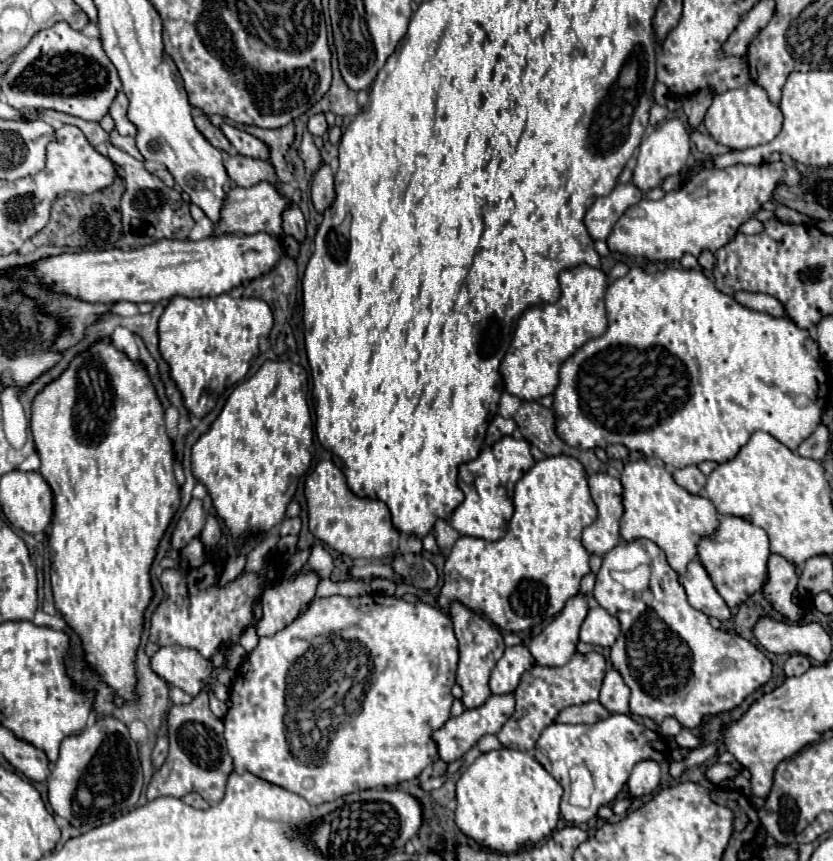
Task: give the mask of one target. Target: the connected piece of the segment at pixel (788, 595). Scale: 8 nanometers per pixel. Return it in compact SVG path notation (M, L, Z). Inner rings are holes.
M770 555L768 559L768 585L764 591L770 597L770 605L786 615L790 621L802 617L798 605L792 603L792 593L798 589L798 565L786 557Z

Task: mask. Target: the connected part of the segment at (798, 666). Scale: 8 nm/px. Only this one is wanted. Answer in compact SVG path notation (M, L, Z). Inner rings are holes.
M794 653L790 655L790 659L786 661L786 667L784 667L784 673L786 677L794 677L794 675L802 675L810 669L810 661L806 655L800 655L800 653Z

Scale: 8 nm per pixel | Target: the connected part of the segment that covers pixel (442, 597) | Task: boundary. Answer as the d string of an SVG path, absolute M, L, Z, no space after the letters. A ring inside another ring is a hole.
M566 455L536 461L536 465L516 483L512 501L514 515L502 539L484 541L462 535L454 543L444 565L444 585L434 601L444 615L450 613L450 605L454 601L460 601L468 609L480 611L498 629L520 633L554 619L554 615L562 611L564 603L580 591L582 577L590 573L590 553L582 545L582 529L596 521L596 505L590 497L586 473L580 461Z

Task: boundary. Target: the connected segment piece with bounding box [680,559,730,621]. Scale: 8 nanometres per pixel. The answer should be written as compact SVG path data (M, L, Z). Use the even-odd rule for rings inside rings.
M694 559L686 573L680 577L680 585L686 589L688 595L688 603L706 613L708 617L716 617L720 621L728 621L730 619L730 607L726 605L726 601L722 599L722 595L716 591L710 575L706 573L704 565Z

